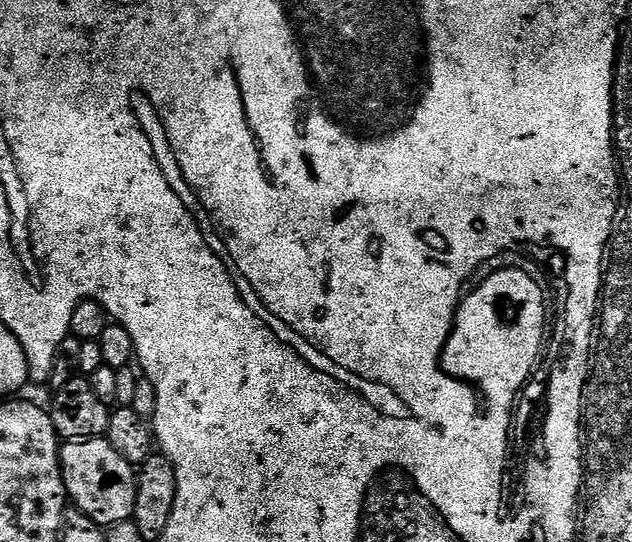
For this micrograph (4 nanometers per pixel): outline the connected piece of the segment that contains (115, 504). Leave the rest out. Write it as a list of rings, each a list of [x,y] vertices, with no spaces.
[[[97,438],[95,440],[69,440],[60,445],[60,469],[64,475],[64,488],[68,491],[69,501],[76,504],[76,512],[82,516],[89,516],[95,524],[101,526],[111,526],[116,523],[122,523],[124,520],[132,520],[134,514],[134,502],[136,501],[136,472],[133,465],[126,462],[126,458],[122,458],[122,454],[118,454],[118,450],[114,450],[114,446],[110,446],[107,438]]]

